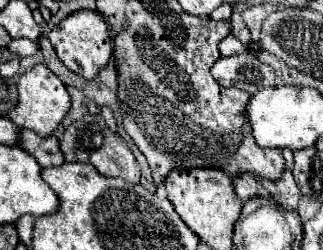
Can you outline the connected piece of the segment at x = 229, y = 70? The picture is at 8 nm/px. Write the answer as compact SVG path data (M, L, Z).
M252 53L220 57L212 65L210 73L222 87L238 87L250 95L260 89L278 85L274 71L268 65L260 63Z

